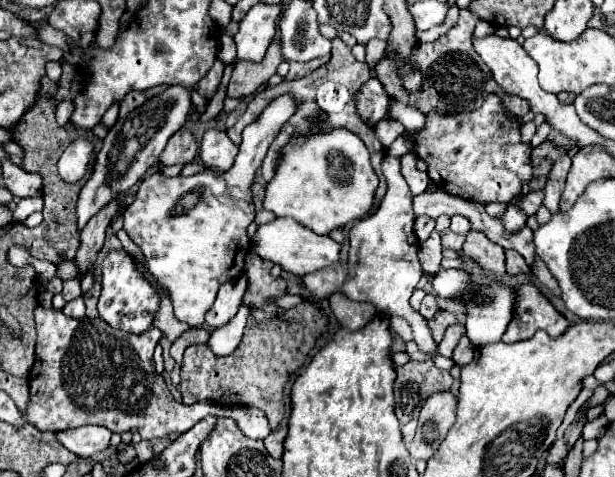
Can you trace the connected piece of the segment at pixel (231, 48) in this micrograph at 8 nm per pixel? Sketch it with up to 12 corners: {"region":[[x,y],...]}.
{"region":[[222,35],[218,57],[224,65],[236,63],[236,45]]}

